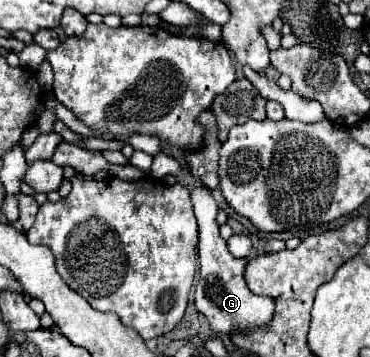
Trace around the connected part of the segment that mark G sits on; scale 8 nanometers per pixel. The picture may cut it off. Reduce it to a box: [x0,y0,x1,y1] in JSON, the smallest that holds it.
[188,182,274,336]

